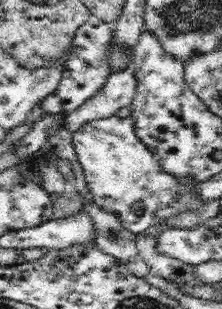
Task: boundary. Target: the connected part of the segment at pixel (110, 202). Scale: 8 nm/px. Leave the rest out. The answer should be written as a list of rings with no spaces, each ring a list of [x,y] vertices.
[[[132,115],[96,117],[76,127],[72,144],[85,174],[92,199],[105,212],[114,214],[120,225],[135,236],[147,230],[156,212],[164,213],[178,194],[173,175],[164,171],[159,159],[136,134]]]

